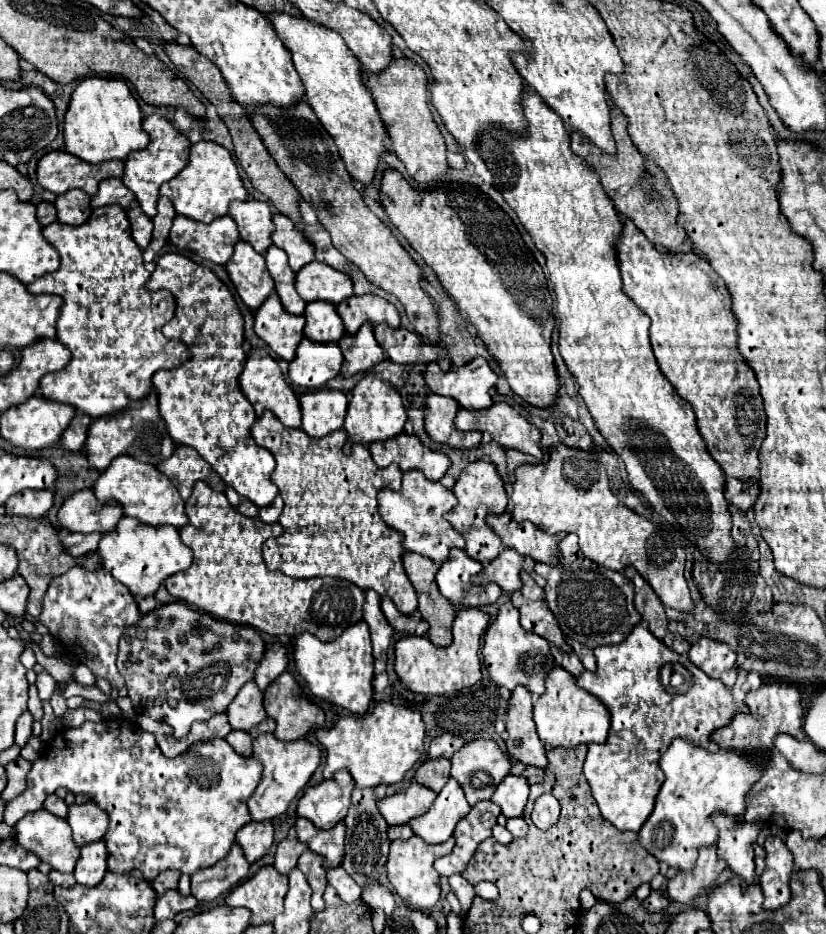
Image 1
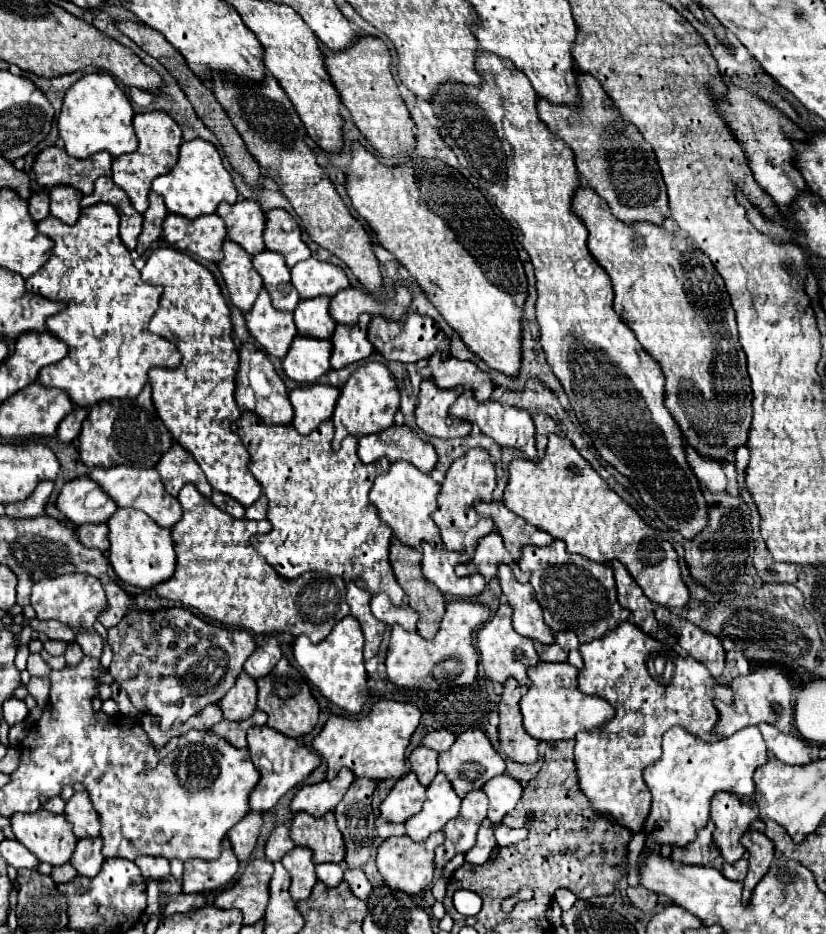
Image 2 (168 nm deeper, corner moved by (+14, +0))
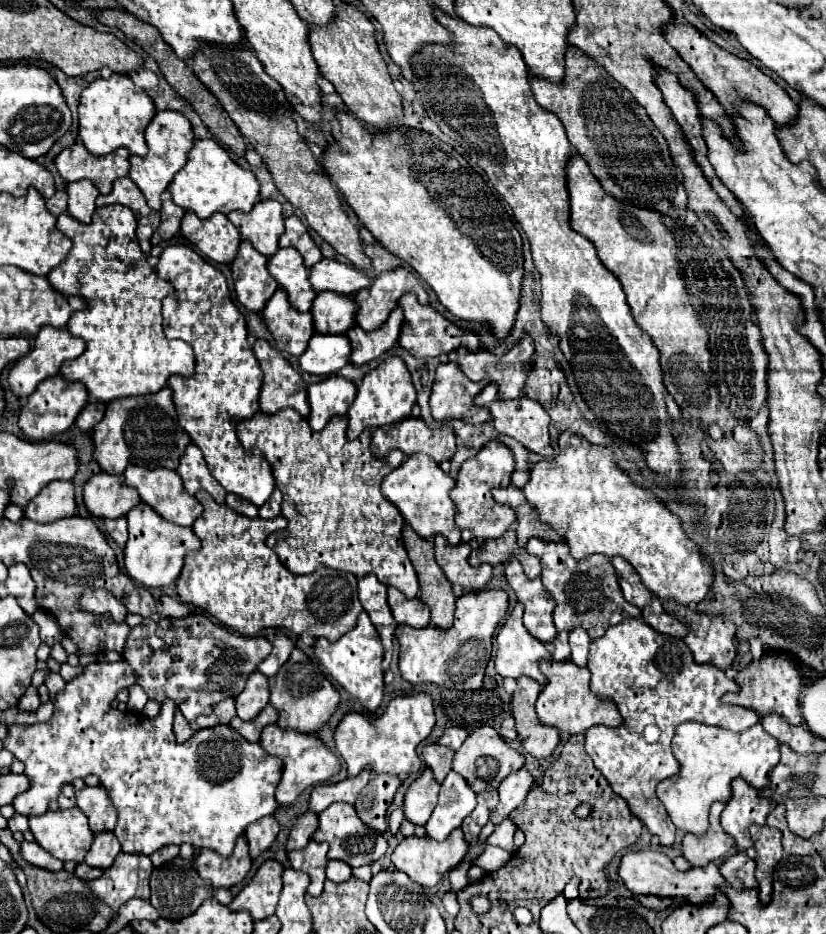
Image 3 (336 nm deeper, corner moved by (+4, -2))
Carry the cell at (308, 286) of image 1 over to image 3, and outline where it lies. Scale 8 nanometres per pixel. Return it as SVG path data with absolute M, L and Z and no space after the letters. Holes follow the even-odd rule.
M322 259L310 269L310 285L316 293L334 291L340 295L354 295L370 283L372 281L362 271L334 259Z

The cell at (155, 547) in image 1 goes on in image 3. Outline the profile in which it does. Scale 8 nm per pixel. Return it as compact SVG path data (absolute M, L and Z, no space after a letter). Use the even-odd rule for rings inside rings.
M138 503L126 515L126 519L130 537L124 547L124 565L128 577L144 587L164 587L174 583L182 571L184 555L200 547L200 539L194 535L194 531L190 527L180 527L164 521L146 503Z

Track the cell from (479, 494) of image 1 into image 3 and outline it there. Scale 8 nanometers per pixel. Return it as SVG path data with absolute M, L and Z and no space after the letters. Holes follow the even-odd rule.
M498 441L486 443L478 455L470 457L468 461L462 463L458 477L456 477L456 487L450 491L450 499L456 503L456 527L462 533L462 543L468 543L472 539L486 541L486 539L498 539L504 535L508 527L514 525L516 517L512 515L510 507L498 505L492 499L490 489L504 489L510 483L510 475L514 471L514 457L512 453Z

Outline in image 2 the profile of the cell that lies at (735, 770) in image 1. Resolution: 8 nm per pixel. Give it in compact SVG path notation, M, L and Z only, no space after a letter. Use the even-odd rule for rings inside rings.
M670 727L664 733L662 759L644 769L644 781L652 793L652 811L644 827L644 833L648 835L646 845L688 845L694 841L696 831L704 827L710 817L710 797L716 791L736 793L738 797L752 795L752 775L766 761L768 751L758 727L746 727L716 743L706 743L684 727Z

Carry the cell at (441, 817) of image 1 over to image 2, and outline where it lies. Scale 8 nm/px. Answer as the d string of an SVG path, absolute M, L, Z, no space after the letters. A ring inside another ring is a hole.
M438 773L428 785L428 797L422 811L404 823L408 837L414 841L426 841L430 833L440 831L452 817L458 815L460 801L462 799L454 793L448 777Z

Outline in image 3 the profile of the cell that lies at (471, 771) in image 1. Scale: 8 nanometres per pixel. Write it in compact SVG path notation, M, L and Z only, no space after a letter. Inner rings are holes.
M484 725L480 729L476 729L472 735L468 735L464 745L456 751L452 769L468 781L468 785L472 787L474 793L480 793L480 791L486 791L486 789L498 789L500 781L504 777L508 777L510 773L518 771L522 765L524 765L524 757L518 751L510 749L504 743L504 739L498 735L496 729Z

